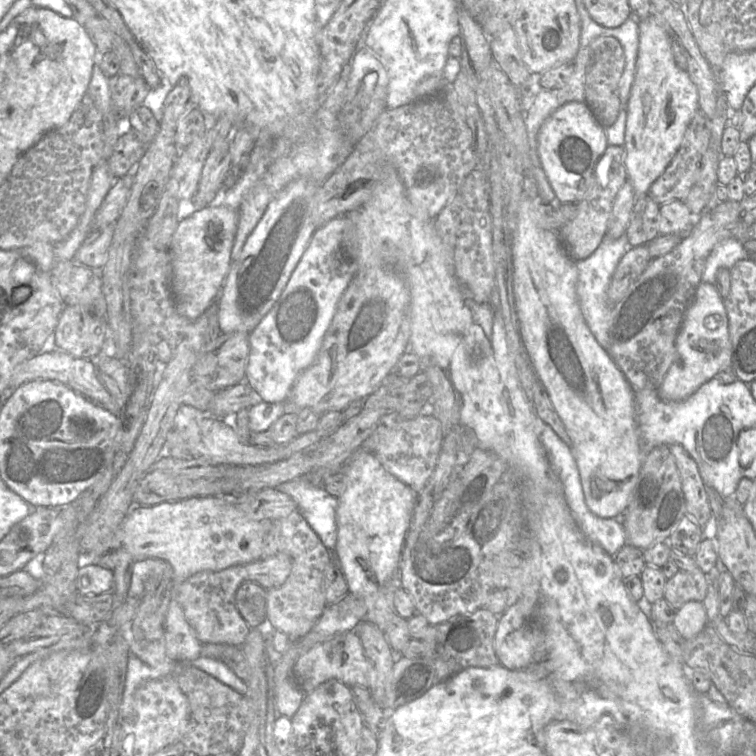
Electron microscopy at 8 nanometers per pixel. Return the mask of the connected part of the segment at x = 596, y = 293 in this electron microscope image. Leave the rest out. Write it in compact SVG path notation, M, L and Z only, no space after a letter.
M626 233L617 239L605 236L597 249L589 257L576 262L578 270L576 292L580 309L589 330L601 346L609 342L609 328L615 305L608 297L608 287L617 265L630 249L631 245Z

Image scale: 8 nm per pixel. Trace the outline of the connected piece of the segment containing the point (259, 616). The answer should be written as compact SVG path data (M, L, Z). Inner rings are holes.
M244 582L236 591L235 603L250 628L263 627L266 622L267 589L256 582Z

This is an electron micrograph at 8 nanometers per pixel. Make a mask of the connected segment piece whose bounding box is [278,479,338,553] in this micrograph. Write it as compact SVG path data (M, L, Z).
M294 479L278 487L297 503L300 513L318 534L323 544L332 553L337 544L336 509L338 498L330 495L322 486Z

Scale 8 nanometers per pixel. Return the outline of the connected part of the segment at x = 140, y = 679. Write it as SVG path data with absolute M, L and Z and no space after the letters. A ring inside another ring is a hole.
M131 653L128 659L125 686L122 694L121 718L130 716L133 709L134 693L143 682L171 675L177 670L177 666L178 662L172 661L158 668L153 668Z

